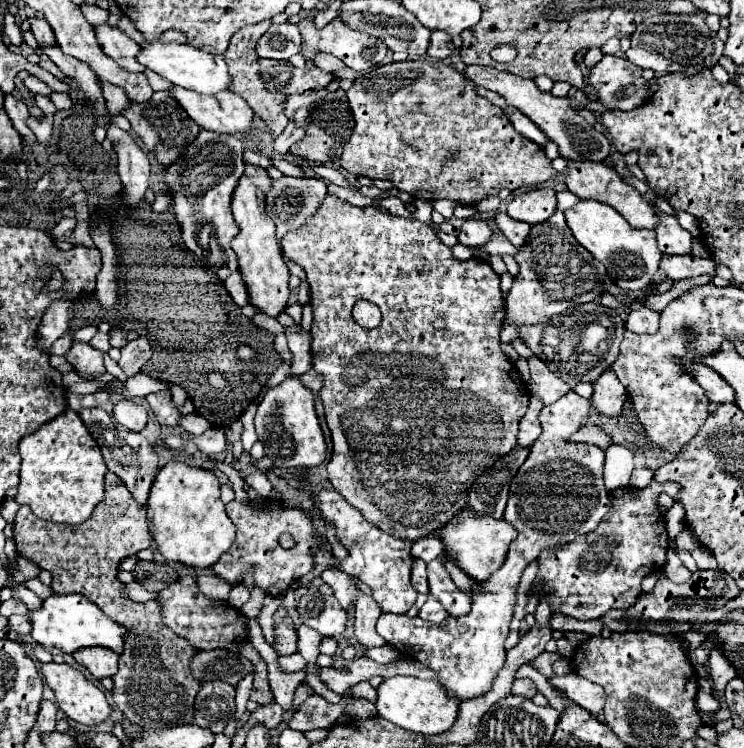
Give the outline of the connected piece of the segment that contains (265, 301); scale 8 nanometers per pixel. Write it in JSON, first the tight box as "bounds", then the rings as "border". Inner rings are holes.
{"bounds":[231,164,289,316],"border":[[[245,164],[245,172],[239,178],[233,198],[231,198],[231,210],[233,210],[235,222],[239,226],[239,234],[233,238],[231,246],[239,258],[239,270],[249,288],[251,304],[261,308],[269,316],[277,316],[287,306],[289,270],[287,270],[287,266],[283,262],[283,254],[275,242],[275,224],[271,222],[271,218],[265,212],[265,198],[271,188],[273,188],[273,178],[267,174],[265,168]]]}

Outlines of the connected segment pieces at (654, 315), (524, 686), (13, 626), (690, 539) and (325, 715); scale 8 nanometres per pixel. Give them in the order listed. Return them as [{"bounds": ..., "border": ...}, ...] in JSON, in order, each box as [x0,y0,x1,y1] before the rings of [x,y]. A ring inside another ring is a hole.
[{"bounds":[625,306,659,334],"border":[[[645,306],[633,308],[625,322],[625,328],[635,334],[655,334],[659,330],[659,312]]]},{"bounds":[511,678,537,698],"border":[[[517,678],[517,680],[513,682],[511,694],[523,696],[523,698],[533,698],[533,696],[537,694],[537,688],[535,688],[535,684],[533,684],[529,678]]]},{"bounds":[7,616,31,636],"border":[[[11,616],[9,622],[7,622],[7,628],[13,630],[15,634],[19,634],[19,636],[25,636],[25,634],[31,632],[29,622],[27,622],[27,616]]]},{"bounds":[675,528,699,550],"border":[[[685,528],[685,530],[675,538],[675,542],[677,542],[677,546],[679,546],[681,550],[693,550],[693,548],[699,546],[699,540],[689,534],[689,528]]]},{"bounds":[287,694,341,730],"border":[[[311,694],[291,716],[287,722],[293,730],[317,730],[317,728],[331,728],[337,718],[341,716],[341,710],[335,710],[335,704],[327,702],[319,694]]]}]

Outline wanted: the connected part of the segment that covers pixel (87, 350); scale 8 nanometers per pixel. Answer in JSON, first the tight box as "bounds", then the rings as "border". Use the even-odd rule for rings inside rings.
{"bounds":[65,342,105,378],"border":[[[73,342],[69,352],[65,354],[65,360],[77,370],[81,378],[99,376],[105,372],[101,352],[93,348],[89,342]]]}

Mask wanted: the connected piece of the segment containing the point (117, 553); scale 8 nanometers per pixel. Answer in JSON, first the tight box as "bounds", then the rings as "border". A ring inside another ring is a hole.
{"bounds":[13,472,201,730],"border":[[[111,472],[105,474],[105,496],[95,506],[91,518],[79,526],[63,526],[63,524],[43,522],[27,506],[21,506],[17,510],[13,524],[15,524],[13,538],[15,538],[17,554],[35,562],[41,570],[49,570],[53,574],[51,588],[55,592],[83,594],[83,596],[91,598],[91,602],[95,602],[109,618],[113,618],[117,624],[127,628],[127,634],[123,638],[125,650],[119,656],[119,670],[113,676],[113,682],[115,682],[113,700],[119,706],[119,710],[125,714],[125,718],[129,718],[137,726],[141,726],[143,730],[167,730],[167,728],[173,728],[179,724],[193,724],[193,716],[195,716],[193,702],[195,702],[195,696],[197,696],[201,684],[191,672],[191,658],[199,650],[195,650],[185,638],[173,634],[163,624],[163,614],[161,614],[159,602],[133,602],[129,596],[123,594],[123,584],[117,580],[121,560],[141,552],[143,548],[149,548],[153,542],[149,524],[147,524],[145,506],[139,506],[131,498],[131,494],[123,486],[121,478],[117,478]]]}

